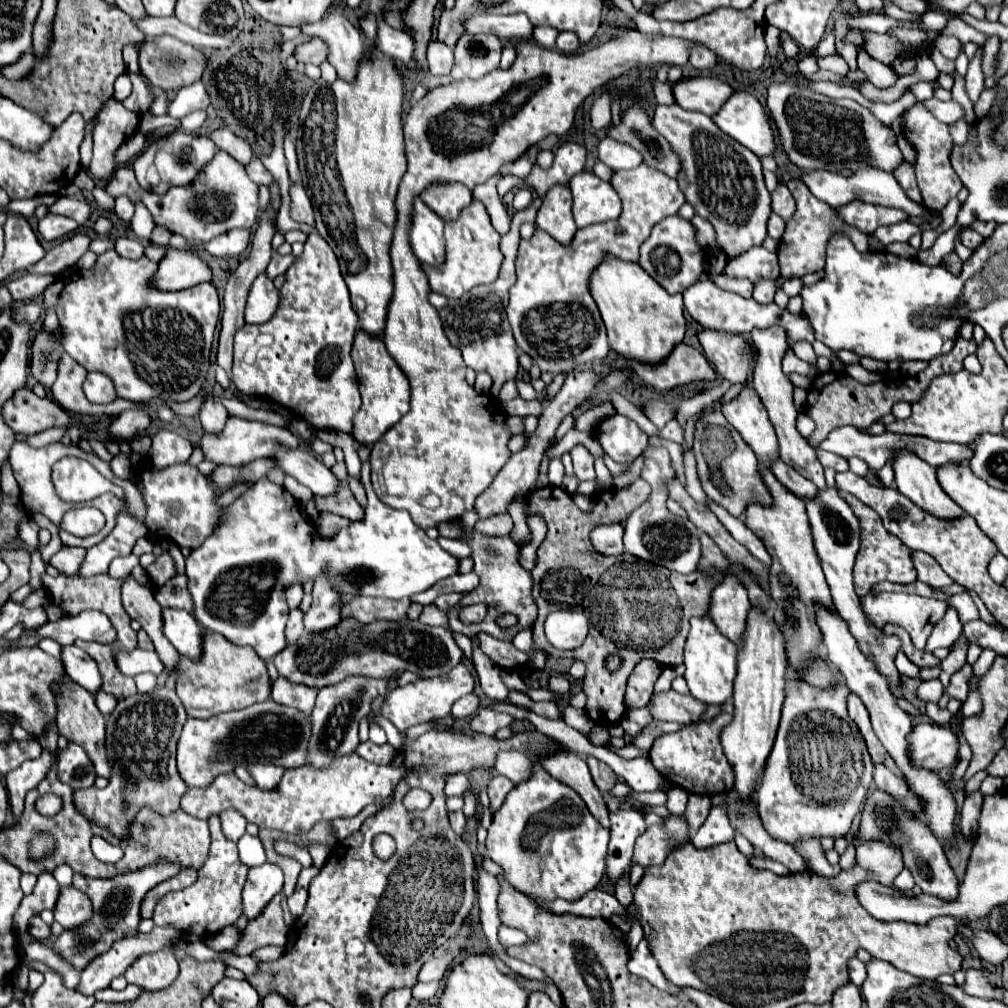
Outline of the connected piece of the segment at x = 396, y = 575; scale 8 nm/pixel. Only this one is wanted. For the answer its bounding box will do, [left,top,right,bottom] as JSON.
[185,461,459,659]

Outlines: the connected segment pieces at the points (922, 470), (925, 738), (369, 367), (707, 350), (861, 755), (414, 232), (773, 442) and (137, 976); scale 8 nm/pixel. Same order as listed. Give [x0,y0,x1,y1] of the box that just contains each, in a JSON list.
[[893,451,965,519],[909,723,959,771],[351,329,409,447],[697,329,752,383],[757,675,873,845],[409,197,445,265],[721,383,779,469],[125,947,179,991]]

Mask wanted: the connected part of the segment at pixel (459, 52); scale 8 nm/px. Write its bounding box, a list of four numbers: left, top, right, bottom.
[453,35,501,79]

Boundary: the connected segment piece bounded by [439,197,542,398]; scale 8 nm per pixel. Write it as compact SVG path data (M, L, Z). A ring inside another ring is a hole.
M535 197L527 209L515 213L513 223L511 223L511 231L501 237L501 253L505 259L501 263L501 273L497 277L497 281L471 289L461 299L449 301L447 307L443 307L439 311L445 335L451 341L451 345L461 349L467 367L471 367L475 371L485 371L491 375L492 386L488 394L495 398L498 398L499 387L505 381L515 379L517 367L519 367L517 343L513 339L505 307L509 303L509 287L515 283L515 257L517 257L517 245L519 245L519 225L523 221L533 221L539 205L542 205L542 199Z

